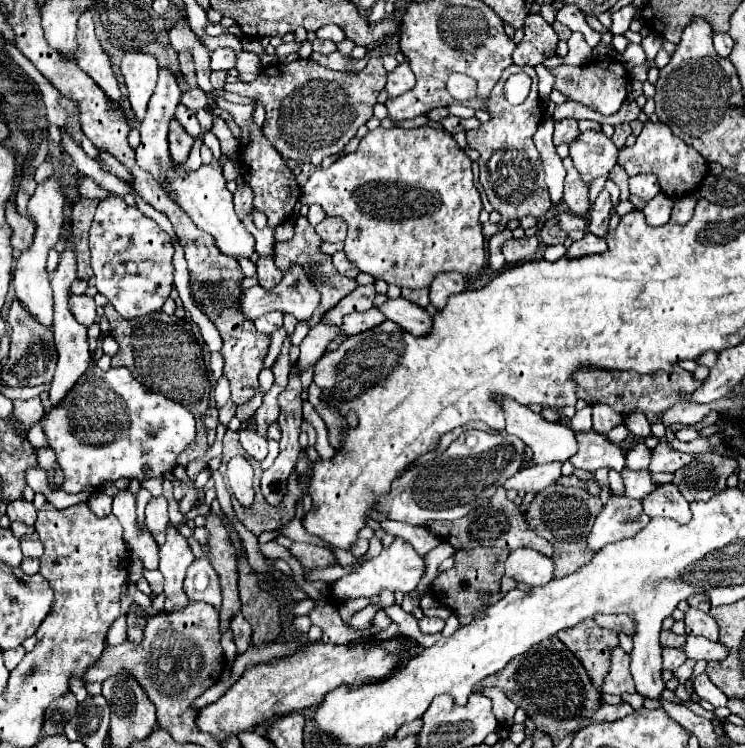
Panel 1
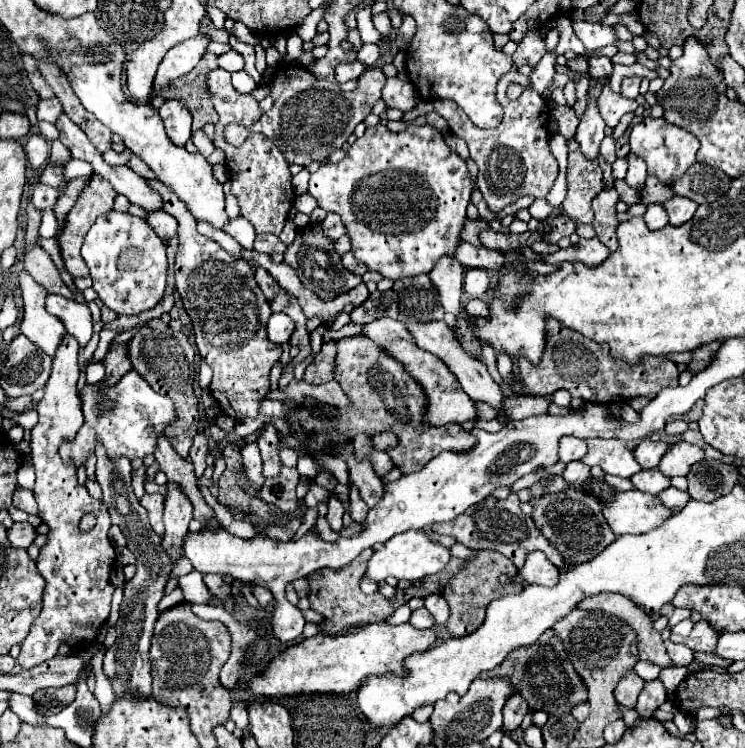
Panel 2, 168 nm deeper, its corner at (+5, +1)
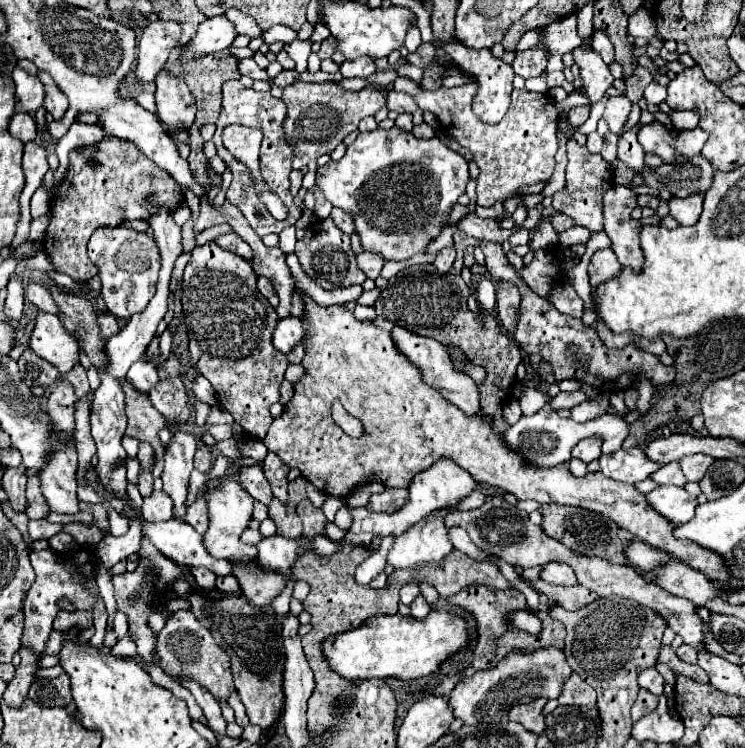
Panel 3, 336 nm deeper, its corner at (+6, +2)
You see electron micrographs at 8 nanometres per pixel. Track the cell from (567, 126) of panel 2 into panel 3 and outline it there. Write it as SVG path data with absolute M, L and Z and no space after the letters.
M589 106L571 108L569 114L567 114L567 120L569 120L569 124L573 124L573 126L581 126L587 118L589 118Z

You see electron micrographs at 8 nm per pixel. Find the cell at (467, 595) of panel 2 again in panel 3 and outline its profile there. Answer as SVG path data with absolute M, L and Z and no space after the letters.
M473 584L473 586L467 586L461 592L449 596L447 604L467 610L477 622L477 640L475 640L475 648L473 648L473 662L471 662L471 666L475 670L495 668L499 664L499 660L503 660L509 652L535 652L539 648L563 648L565 628L563 628L563 624L555 622L547 612L545 614L539 612L539 616L543 616L543 632L539 636L527 636L525 632L507 632L507 624L503 624L503 612L511 612L511 608L529 608L525 602L525 596L513 588L495 590L489 586Z

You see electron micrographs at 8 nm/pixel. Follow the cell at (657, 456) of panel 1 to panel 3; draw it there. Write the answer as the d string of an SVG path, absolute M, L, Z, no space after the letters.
M691 454L679 460L681 472L689 482L697 482L699 476L703 476L703 472L713 464L713 458L707 454Z

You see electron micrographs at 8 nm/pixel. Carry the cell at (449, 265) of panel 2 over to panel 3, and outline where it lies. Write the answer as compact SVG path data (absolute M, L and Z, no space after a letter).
M443 248L437 258L435 258L435 266L441 274L447 274L453 268L453 260L455 260L455 248Z

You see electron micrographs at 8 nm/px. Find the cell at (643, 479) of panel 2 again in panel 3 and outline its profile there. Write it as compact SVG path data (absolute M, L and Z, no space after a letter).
M669 462L665 466L659 468L659 472L653 472L649 476L655 484L673 484L673 486L685 486L685 476L679 472L679 464L677 462Z

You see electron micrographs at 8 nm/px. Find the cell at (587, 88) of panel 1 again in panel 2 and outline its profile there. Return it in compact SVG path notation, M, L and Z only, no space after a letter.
M606 83L604 89L602 89L602 95L598 97L598 107L600 107L600 113L602 113L604 121L606 121L606 125L614 129L624 113L636 111L638 103L634 99L620 97L618 93L612 93L610 87L608 87L608 83Z

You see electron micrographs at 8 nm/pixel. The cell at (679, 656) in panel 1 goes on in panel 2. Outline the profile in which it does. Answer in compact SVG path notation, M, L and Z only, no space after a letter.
M666 641L666 649L668 649L668 655L674 659L676 665L688 667L694 661L694 653L686 645L678 645L678 643L672 643L672 641Z

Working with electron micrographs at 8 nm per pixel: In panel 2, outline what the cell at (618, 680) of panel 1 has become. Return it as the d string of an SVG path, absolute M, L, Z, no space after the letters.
M632 671L628 673L616 687L614 691L614 697L616 701L622 705L622 707L628 707L628 709L634 709L636 707L636 697L640 695L640 689L644 687L644 681Z

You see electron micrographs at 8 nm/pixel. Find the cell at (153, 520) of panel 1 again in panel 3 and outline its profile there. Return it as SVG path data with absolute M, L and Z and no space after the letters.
M153 492L151 496L143 498L143 518L149 522L163 522L171 518L171 508L173 508L173 500L165 494L165 492Z

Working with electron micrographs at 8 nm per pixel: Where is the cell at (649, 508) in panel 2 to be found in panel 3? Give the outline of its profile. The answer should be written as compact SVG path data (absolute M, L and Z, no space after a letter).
M659 486L653 492L645 494L645 498L649 506L657 514L661 514L671 526L691 520L691 516L695 514L695 506L697 506L697 498L689 496L679 486Z

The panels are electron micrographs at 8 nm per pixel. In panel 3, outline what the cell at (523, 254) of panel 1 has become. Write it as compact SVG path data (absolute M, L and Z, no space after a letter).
M477 214L465 216L459 222L459 230L463 230L465 234L469 234L469 236L473 236L477 240L489 240L489 242L497 242L497 244L503 244L513 234L513 230L499 228L497 220L493 220L493 218L479 218Z

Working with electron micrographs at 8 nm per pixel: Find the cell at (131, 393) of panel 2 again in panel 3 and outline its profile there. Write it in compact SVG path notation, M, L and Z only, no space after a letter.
M139 360L139 362L135 362L135 364L129 368L127 380L131 382L131 386L133 386L137 392L147 394L147 392L159 382L159 376L157 376L157 372L155 372L155 366L153 366L149 360Z

